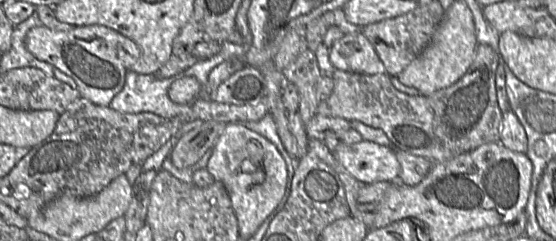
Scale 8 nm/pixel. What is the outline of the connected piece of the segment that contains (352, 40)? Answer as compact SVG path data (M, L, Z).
M362 31L345 34L329 49L330 61L335 69L366 75L386 72L371 42Z

